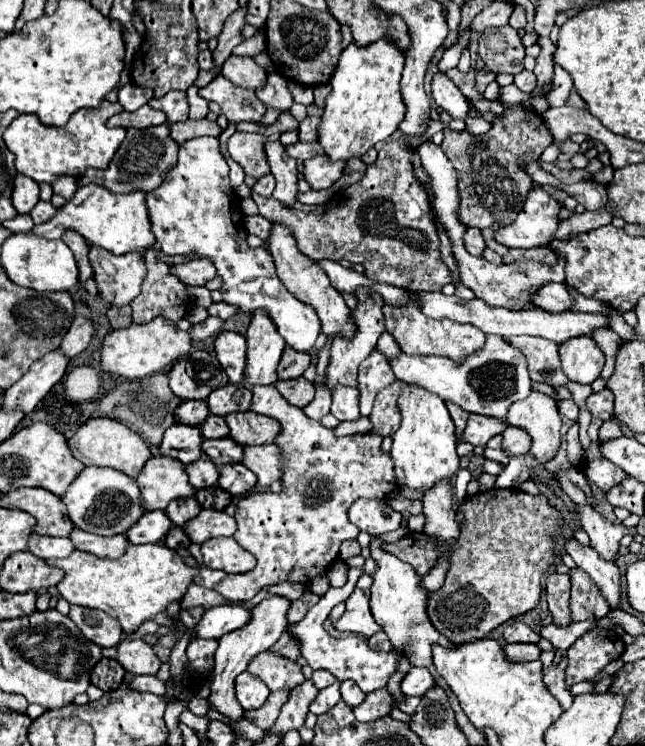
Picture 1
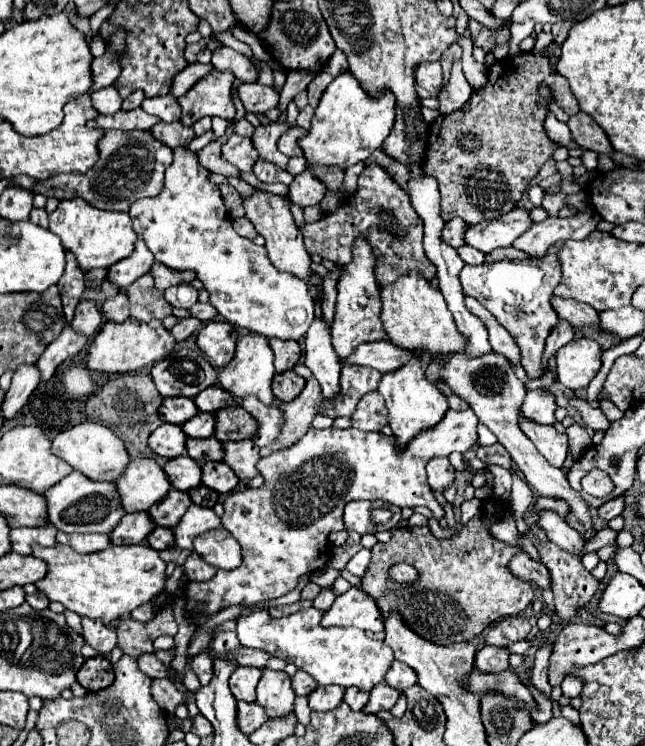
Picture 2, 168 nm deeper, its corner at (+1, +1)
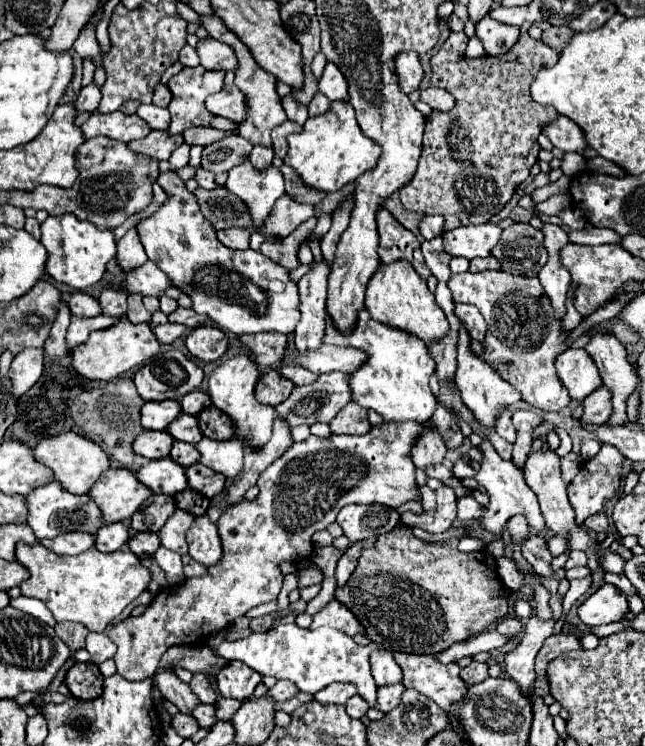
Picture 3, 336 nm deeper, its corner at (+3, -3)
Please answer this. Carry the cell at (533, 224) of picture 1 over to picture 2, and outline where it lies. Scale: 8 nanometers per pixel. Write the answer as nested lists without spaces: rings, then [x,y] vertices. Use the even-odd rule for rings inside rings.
[[[514,208],[508,214],[494,218],[490,222],[486,222],[484,230],[482,230],[482,222],[476,226],[466,226],[464,232],[464,242],[484,254],[502,248],[502,246],[510,246],[522,232],[526,232],[530,228],[530,216],[526,210],[522,208]]]

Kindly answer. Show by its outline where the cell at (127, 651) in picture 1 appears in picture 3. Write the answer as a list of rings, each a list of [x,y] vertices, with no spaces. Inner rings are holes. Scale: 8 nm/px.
[[[158,670],[152,676],[152,682],[160,688],[162,696],[166,700],[170,700],[172,704],[176,704],[178,710],[184,712],[184,714],[190,714],[192,708],[196,704],[200,704],[198,702],[198,696],[190,690],[190,686],[184,684],[172,670]]]

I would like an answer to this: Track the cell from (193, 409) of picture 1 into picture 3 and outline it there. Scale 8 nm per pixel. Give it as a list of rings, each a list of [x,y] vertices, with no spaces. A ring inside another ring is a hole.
[[[146,402],[142,406],[142,426],[148,430],[166,430],[182,414],[180,402]]]

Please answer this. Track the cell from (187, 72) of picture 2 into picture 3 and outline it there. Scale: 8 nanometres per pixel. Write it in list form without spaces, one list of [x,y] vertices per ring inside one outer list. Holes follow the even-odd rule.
[[[158,84],[156,86],[156,90],[154,90],[154,104],[158,104],[158,106],[162,106],[162,108],[168,108],[168,104],[170,104],[170,100],[172,100],[172,96],[170,96],[170,92],[168,92],[170,88],[166,86],[166,84]]]

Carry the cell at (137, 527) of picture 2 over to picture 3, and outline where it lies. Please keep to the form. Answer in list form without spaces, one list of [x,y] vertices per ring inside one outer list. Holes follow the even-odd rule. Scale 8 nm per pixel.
[[[114,522],[102,526],[102,530],[96,534],[96,548],[100,552],[116,552],[122,550],[132,536],[132,530],[124,522]]]

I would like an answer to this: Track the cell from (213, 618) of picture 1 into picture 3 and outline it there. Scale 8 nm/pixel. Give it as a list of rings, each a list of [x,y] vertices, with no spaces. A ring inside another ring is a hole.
[[[296,622],[278,624],[268,632],[252,632],[240,640],[226,640],[216,648],[216,654],[222,654],[230,660],[240,660],[246,666],[254,668],[262,676],[276,676],[280,680],[292,680],[302,692],[316,694],[326,688],[330,682],[354,684],[362,698],[366,698],[372,706],[376,702],[376,684],[370,670],[370,654],[384,652],[382,644],[370,642],[366,646],[356,644],[348,634],[334,628],[300,628]]]

